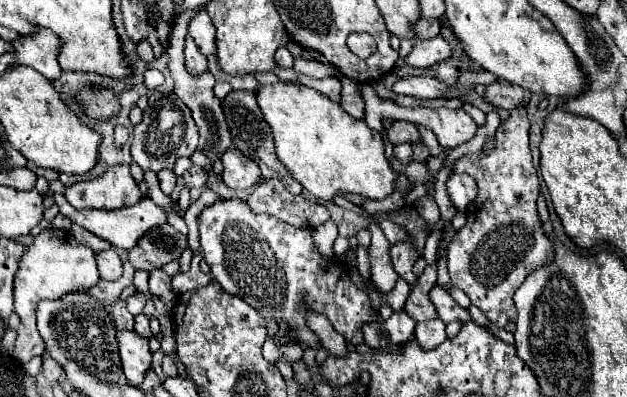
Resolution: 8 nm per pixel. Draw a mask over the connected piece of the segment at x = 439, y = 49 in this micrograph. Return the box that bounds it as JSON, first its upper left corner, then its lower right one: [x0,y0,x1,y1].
[405,35,451,67]

